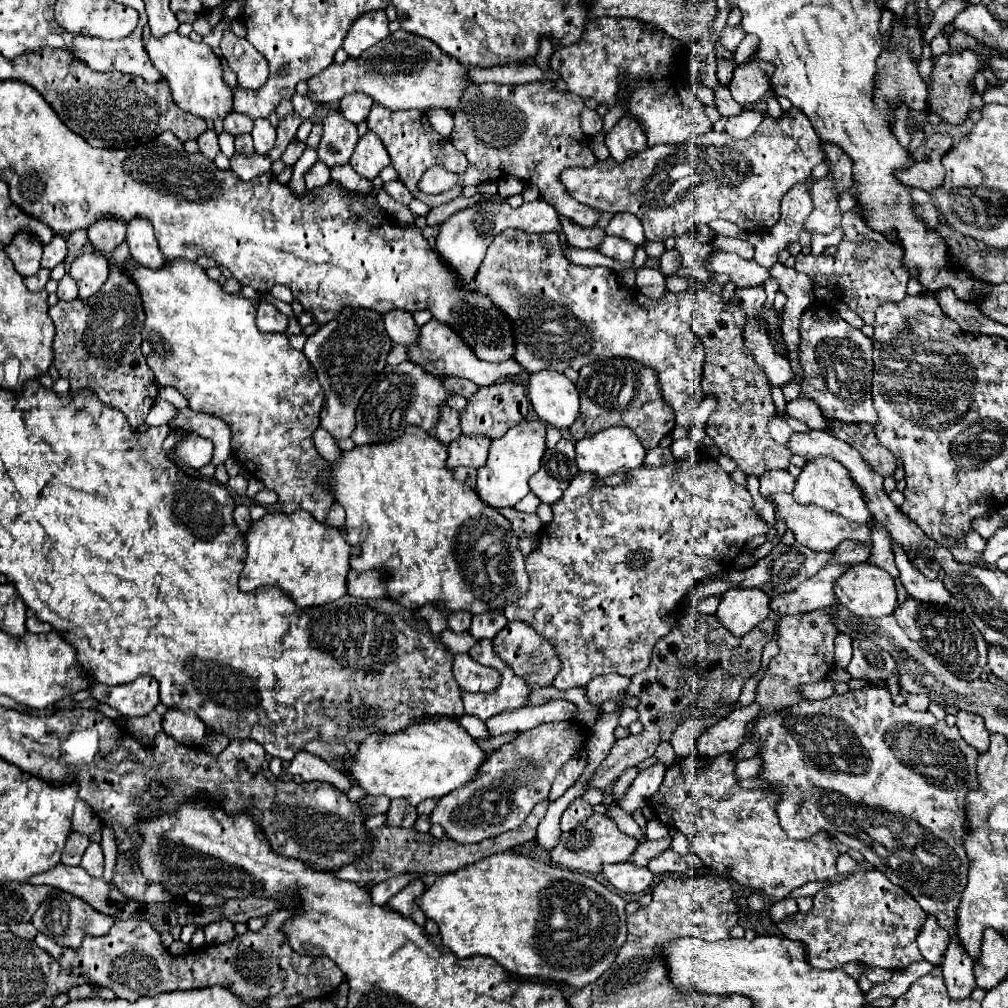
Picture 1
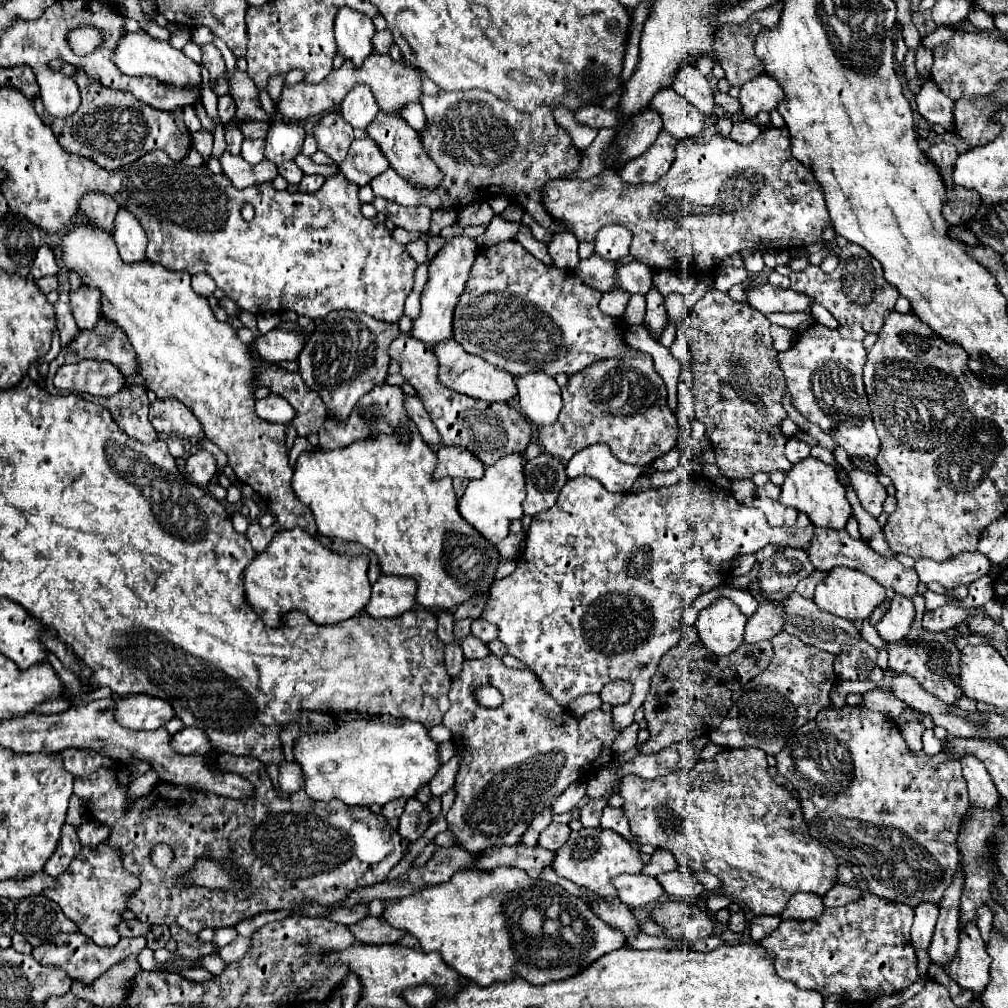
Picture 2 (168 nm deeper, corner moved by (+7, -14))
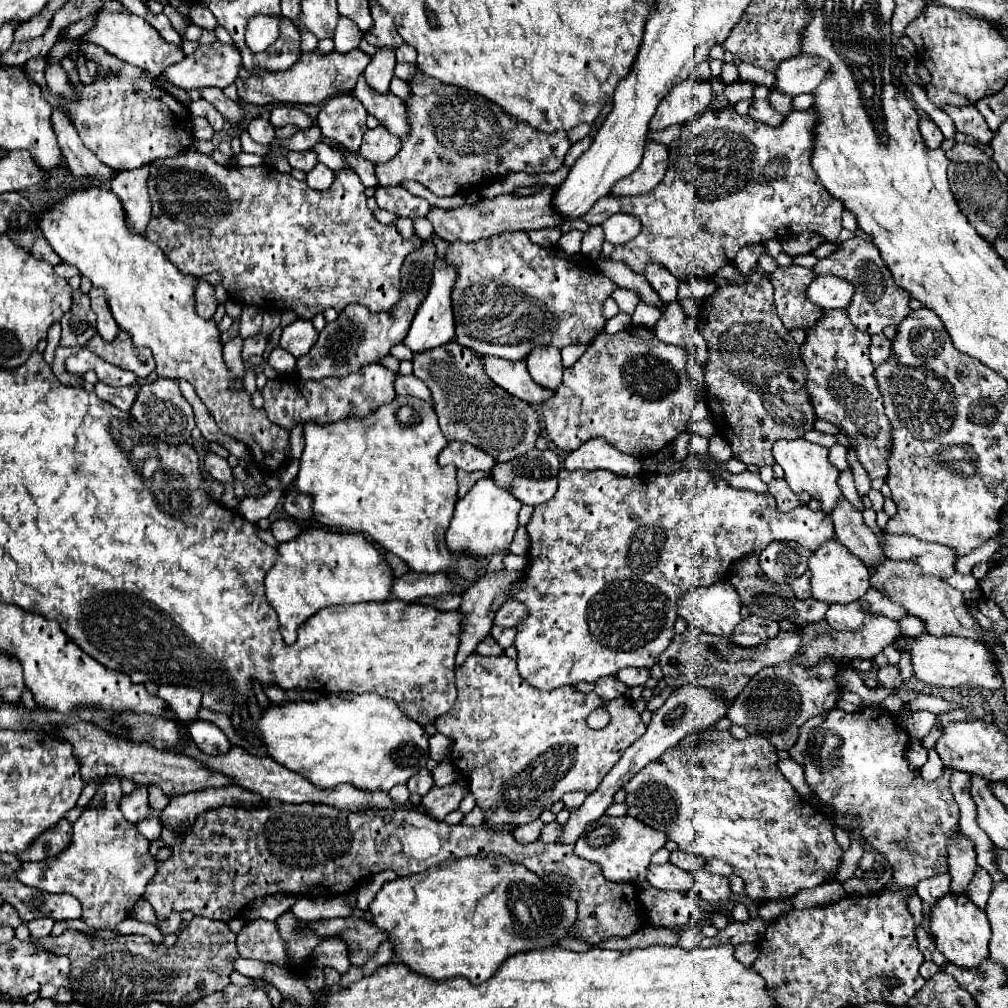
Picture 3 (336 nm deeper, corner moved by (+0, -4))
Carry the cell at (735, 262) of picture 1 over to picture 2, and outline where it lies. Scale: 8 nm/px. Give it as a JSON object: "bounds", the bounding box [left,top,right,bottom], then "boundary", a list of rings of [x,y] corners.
{"bounds":[747,283,813,315],"boundary":[[[769,283],[755,289],[747,289],[747,297],[749,297],[749,305],[761,311],[763,315],[775,311],[783,311],[783,313],[809,311],[813,305],[813,299],[809,299],[809,295],[793,289],[779,289]]]}

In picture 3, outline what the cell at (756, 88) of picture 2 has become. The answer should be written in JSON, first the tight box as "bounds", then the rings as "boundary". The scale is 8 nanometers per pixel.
{"bounds":[772,55,828,97],"boundary":[[[796,55],[776,67],[776,87],[772,91],[788,97],[812,93],[812,89],[824,79],[824,73],[828,73],[828,65],[824,65],[820,57]]]}

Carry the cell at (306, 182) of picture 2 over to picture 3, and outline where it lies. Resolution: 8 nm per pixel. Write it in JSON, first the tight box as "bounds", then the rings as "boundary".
{"bounds":[306,163,334,191],"boundary":[[[318,163],[310,173],[308,173],[308,177],[306,177],[306,183],[312,187],[312,189],[320,189],[320,191],[324,191],[324,189],[328,189],[330,185],[332,185],[332,181],[334,181],[334,171],[330,171],[326,165],[322,165],[322,163]]]}

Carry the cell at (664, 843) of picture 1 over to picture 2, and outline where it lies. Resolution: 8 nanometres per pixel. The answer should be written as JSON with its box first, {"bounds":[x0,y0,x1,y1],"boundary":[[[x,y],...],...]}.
{"bounds":[641,849,679,877],"boundary":[[[657,849],[655,855],[651,857],[651,863],[643,867],[641,873],[645,875],[651,875],[651,877],[657,877],[661,873],[667,873],[667,871],[675,871],[679,865],[675,861],[675,857],[669,853],[669,851],[663,851],[663,849]]]}

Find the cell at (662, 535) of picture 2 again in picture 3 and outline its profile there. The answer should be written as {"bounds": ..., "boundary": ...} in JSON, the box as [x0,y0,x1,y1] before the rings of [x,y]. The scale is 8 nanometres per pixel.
{"bounds":[508,469,834,689],"boundary":[[[562,469],[558,477],[558,491],[552,501],[534,507],[532,519],[526,525],[528,535],[530,535],[530,551],[528,551],[528,569],[518,579],[516,583],[510,585],[508,589],[508,599],[524,603],[528,609],[528,617],[520,619],[516,625],[516,641],[514,647],[518,649],[518,671],[520,675],[534,687],[538,689],[556,689],[562,685],[576,685],[580,681],[590,681],[596,683],[602,677],[616,675],[624,667],[646,667],[650,669],[660,653],[666,651],[666,647],[674,639],[674,623],[676,623],[676,609],[678,601],[684,597],[694,587],[700,585],[712,585],[730,573],[732,565],[754,551],[762,551],[770,541],[796,541],[804,545],[810,551],[816,551],[820,545],[824,545],[828,539],[834,537],[834,525],[830,515],[824,511],[812,511],[810,507],[796,507],[790,513],[780,513],[776,509],[774,497],[770,493],[756,493],[748,489],[734,489],[730,487],[724,479],[704,471],[704,469],[690,469],[690,471],[678,471],[670,475],[660,475],[660,473],[640,473],[636,477],[616,477],[612,471],[568,471]]]}

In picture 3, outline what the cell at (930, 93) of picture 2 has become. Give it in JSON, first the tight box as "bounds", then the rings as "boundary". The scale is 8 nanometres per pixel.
{"bounds":[944,105,992,143],"boundary":[[[946,105],[944,111],[952,117],[954,125],[958,131],[974,137],[978,143],[990,143],[992,131],[988,129],[984,117],[976,111],[974,105],[964,105],[964,107],[954,107],[954,105]]]}

